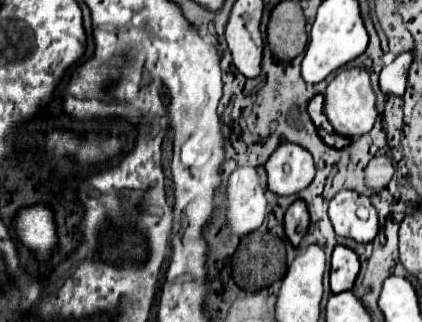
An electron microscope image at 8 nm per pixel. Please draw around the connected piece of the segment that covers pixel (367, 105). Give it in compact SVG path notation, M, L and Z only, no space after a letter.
M353 67L353 69L343 69L339 71L333 81L327 85L325 91L325 115L329 123L333 125L339 135L347 137L361 137L367 131L371 131L375 119L377 119L377 109L375 109L375 93L371 89L369 73L363 67Z

